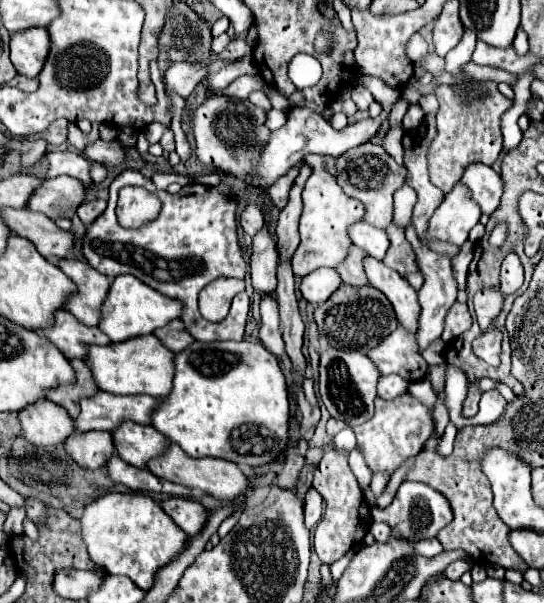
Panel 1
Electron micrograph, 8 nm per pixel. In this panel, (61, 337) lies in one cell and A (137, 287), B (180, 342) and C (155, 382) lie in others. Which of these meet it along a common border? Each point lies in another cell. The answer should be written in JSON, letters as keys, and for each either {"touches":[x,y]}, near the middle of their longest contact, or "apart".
{"A":{"touches":[105,334]},"B":"apart","C":{"touches":[94,344]}}

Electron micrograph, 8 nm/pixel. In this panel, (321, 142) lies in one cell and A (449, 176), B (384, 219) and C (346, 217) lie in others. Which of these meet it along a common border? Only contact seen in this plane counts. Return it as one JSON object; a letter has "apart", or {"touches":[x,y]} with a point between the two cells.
{"A":"apart","B":{"touches":[353,148]},"C":{"touches":[312,153]}}

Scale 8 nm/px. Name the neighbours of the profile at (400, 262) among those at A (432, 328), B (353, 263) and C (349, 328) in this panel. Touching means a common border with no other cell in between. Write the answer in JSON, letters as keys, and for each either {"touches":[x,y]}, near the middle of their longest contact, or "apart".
{"A":{"touches":[413,250]},"B":"apart","C":"apart"}

